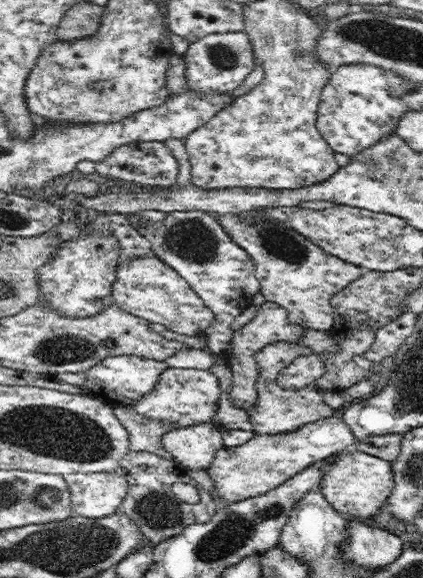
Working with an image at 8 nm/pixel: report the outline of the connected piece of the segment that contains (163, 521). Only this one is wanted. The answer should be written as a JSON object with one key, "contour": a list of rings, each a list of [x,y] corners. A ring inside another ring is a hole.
{"contour":[[[129,450],[128,454],[120,460],[118,470],[125,474],[129,486],[127,496],[121,505],[122,510],[138,524],[143,536],[154,545],[180,534],[192,524],[206,524],[216,514],[218,504],[214,498],[208,491],[192,481],[188,472],[176,461],[170,461],[153,452]],[[178,481],[194,484],[198,488],[201,500],[194,505],[186,504],[178,499],[172,492],[172,484]]]}

